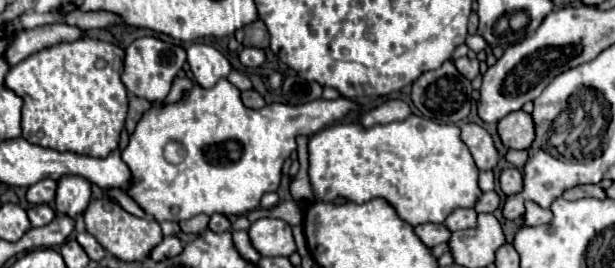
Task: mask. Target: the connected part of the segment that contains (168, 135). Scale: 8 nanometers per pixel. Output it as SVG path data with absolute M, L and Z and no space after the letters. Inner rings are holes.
M226 78L218 80L212 88L200 88L198 84L194 84L194 88L182 98L182 102L168 106L152 106L148 112L144 112L134 134L130 136L128 148L122 152L124 162L128 162L128 168L132 170L132 174L136 174L136 186L132 186L128 194L158 222L180 222L196 214L212 216L214 212L220 212L224 216L242 216L250 210L256 210L260 198L266 192L274 192L278 188L282 164L296 150L296 136L310 136L342 120L348 112L358 108L358 102L340 96L336 100L320 98L302 106L268 104L260 110L248 110L240 100L240 90L232 86ZM170 140L180 142L186 150L186 156L180 164L166 162L162 154L166 142Z

